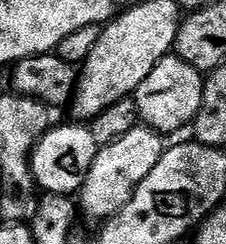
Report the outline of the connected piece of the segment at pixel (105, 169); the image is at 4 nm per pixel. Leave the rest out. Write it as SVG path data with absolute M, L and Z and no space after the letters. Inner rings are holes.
M137 125L121 140L99 148L76 197L81 216L96 221L95 223L103 223L116 217L118 211L133 197L138 184L154 169L164 150L162 141L163 138L159 134L145 126Z

